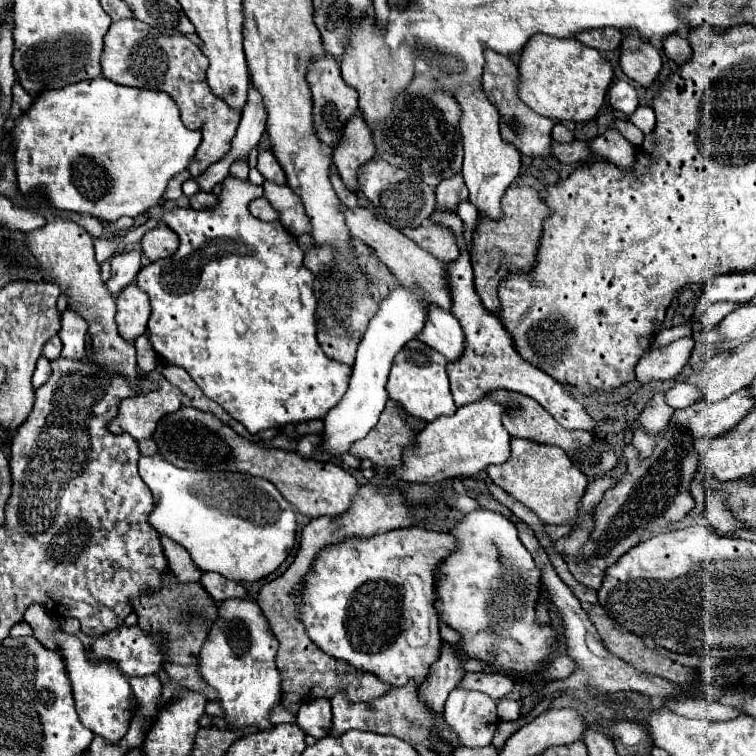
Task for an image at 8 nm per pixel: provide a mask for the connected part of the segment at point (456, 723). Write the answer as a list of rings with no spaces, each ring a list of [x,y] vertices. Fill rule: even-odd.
[[[453,688],[443,710],[445,722],[455,730],[461,744],[467,748],[489,746],[497,724],[497,700],[467,688]]]

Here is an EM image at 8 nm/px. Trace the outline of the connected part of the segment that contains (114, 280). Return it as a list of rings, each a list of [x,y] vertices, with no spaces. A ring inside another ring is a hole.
[[[129,250],[129,252],[115,254],[111,258],[111,280],[107,282],[107,288],[113,294],[117,294],[127,284],[135,282],[139,270],[141,270],[141,252],[139,250]]]

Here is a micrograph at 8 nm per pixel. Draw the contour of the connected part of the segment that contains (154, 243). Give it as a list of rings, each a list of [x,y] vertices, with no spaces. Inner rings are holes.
[[[159,224],[157,228],[151,228],[145,232],[141,244],[143,244],[143,256],[147,260],[155,262],[155,260],[173,256],[179,246],[179,238],[165,224]]]

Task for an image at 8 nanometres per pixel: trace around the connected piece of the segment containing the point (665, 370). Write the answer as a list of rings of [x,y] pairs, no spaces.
[[[679,338],[667,346],[657,348],[651,344],[647,352],[641,356],[641,360],[635,366],[635,374],[639,382],[651,382],[651,380],[671,380],[675,378],[683,366],[687,364],[693,350],[693,338]]]

